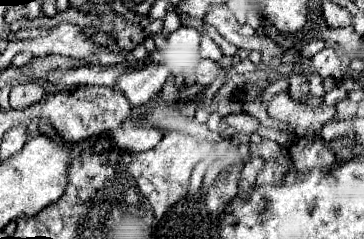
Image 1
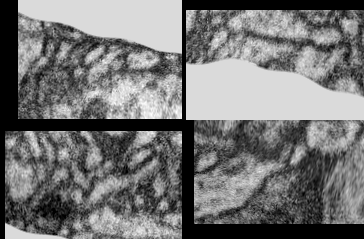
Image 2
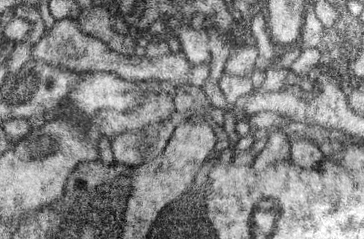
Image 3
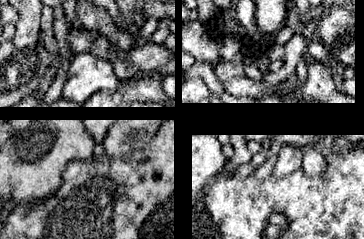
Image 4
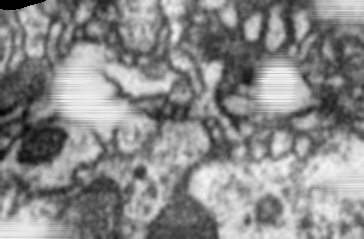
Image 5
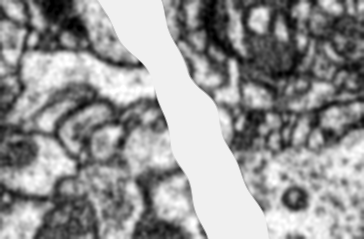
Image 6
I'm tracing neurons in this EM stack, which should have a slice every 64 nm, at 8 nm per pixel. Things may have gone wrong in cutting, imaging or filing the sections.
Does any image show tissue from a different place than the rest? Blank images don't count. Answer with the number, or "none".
none

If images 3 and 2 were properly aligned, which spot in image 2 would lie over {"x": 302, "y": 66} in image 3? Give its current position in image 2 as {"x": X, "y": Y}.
{"x": 129, "y": 174}

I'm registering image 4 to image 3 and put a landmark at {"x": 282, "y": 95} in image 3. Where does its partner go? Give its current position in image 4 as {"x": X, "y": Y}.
{"x": 272, "y": 79}

